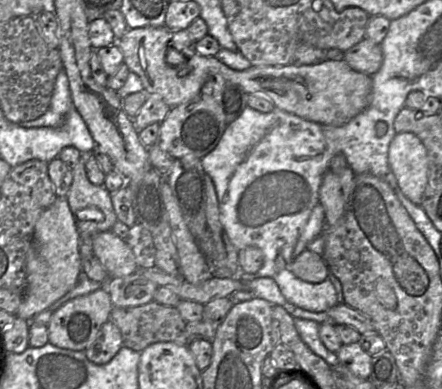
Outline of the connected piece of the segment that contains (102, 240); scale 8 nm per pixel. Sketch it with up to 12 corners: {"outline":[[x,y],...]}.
{"outline":[[111,230],[96,234],[95,257],[110,278],[137,271],[131,248]]}

